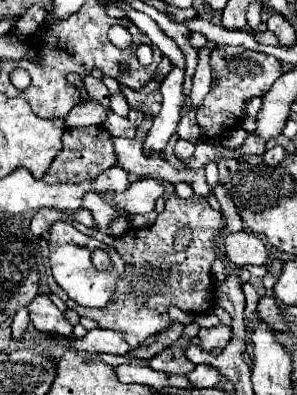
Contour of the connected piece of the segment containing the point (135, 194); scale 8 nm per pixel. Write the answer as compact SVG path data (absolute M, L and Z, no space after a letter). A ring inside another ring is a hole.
M139 179L127 187L127 191L113 195L113 205L127 213L149 213L155 209L155 201L163 197L165 187L157 179Z

